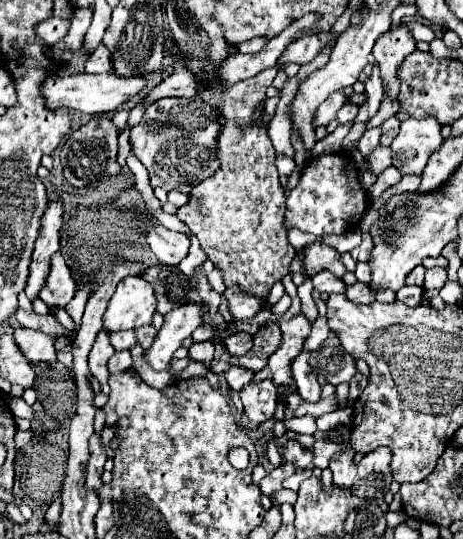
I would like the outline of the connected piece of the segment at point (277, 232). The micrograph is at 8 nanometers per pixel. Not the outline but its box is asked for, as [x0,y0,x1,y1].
[178,69,294,297]

